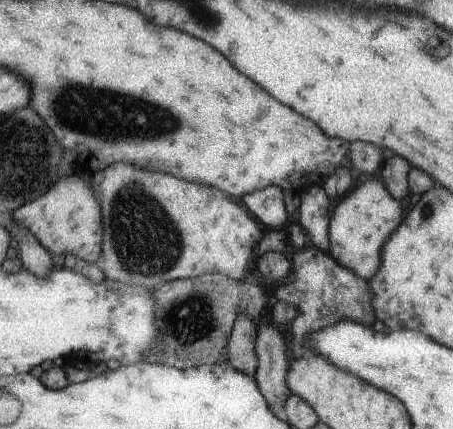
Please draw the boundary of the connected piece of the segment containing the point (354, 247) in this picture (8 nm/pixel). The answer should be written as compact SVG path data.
M366 180L346 193L333 208L328 222L328 254L363 279L370 279L381 265L381 248L402 222L402 208L378 180Z

